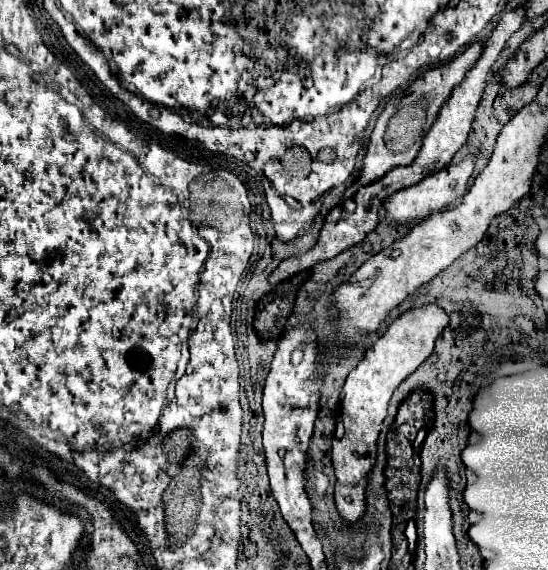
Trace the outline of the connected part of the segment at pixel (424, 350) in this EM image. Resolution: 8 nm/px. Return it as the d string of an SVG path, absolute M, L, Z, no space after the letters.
M425 305L423 309L411 309L403 313L387 331L367 349L363 361L349 373L341 391L341 421L345 433L341 439L333 439L333 469L335 469L335 507L343 521L355 523L365 513L365 489L369 471L377 457L377 437L381 423L387 417L387 405L397 385L409 377L431 353L439 333L447 327L449 317L437 305Z

